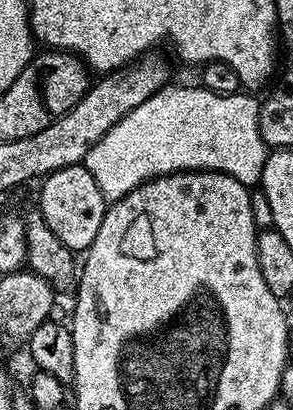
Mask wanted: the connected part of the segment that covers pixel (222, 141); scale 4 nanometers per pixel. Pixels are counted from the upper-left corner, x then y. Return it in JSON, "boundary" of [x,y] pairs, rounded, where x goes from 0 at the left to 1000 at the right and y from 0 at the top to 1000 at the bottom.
{"boundary":[[[570,202],[464,271],[437,271],[300,368],[294,415],[328,437],[365,495],[406,490],[495,441],[580,422],[771,422],[843,456],[891,444],[901,356],[881,298],[884,239],[840,222],[727,227],[676,202],[594,205]]]}

